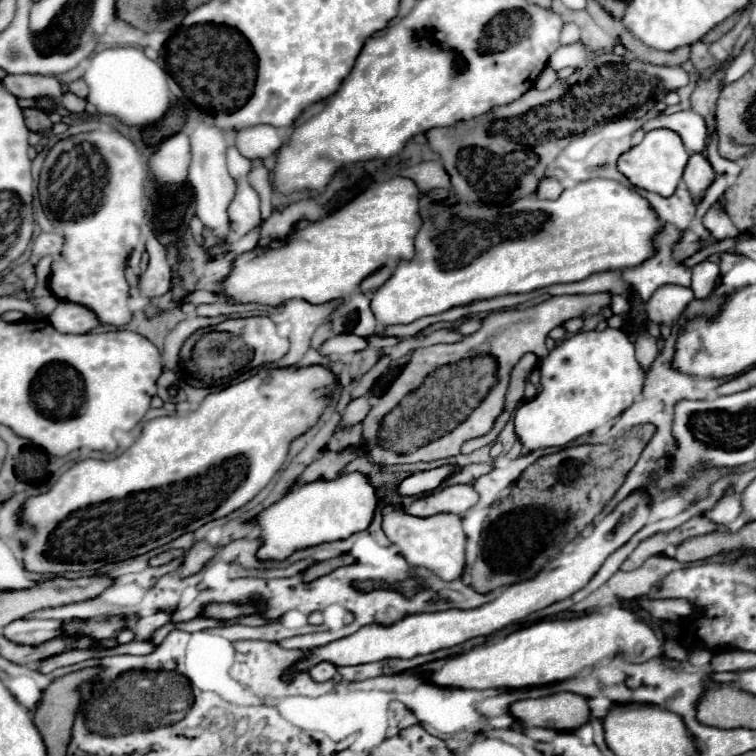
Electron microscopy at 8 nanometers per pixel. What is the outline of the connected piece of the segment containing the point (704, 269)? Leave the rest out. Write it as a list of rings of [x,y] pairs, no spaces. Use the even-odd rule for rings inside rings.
[[[711,261],[697,263],[693,267],[693,283],[691,283],[695,299],[707,299],[713,293],[717,279],[719,279],[719,265],[717,263],[711,263]]]

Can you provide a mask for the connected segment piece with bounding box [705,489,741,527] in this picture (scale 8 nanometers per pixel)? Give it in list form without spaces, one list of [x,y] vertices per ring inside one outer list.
[[[729,489],[729,491],[725,493],[725,497],[717,503],[717,507],[711,509],[705,517],[707,517],[709,521],[713,521],[715,525],[719,525],[719,527],[729,527],[729,523],[735,521],[739,513],[741,513],[741,501],[739,501],[739,497],[733,495],[731,489]]]

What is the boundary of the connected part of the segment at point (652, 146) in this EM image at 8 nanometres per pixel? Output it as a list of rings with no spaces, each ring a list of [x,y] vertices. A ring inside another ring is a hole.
[[[653,129],[645,133],[645,139],[635,145],[631,151],[619,157],[619,171],[639,189],[657,193],[661,197],[671,197],[679,185],[683,169],[689,161],[689,153],[681,141],[681,137],[671,129]]]

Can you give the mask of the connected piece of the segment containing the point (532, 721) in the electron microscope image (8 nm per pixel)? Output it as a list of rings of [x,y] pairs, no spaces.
[[[557,693],[541,699],[523,699],[511,705],[513,717],[525,727],[553,731],[575,731],[589,721],[587,697],[577,693]]]

